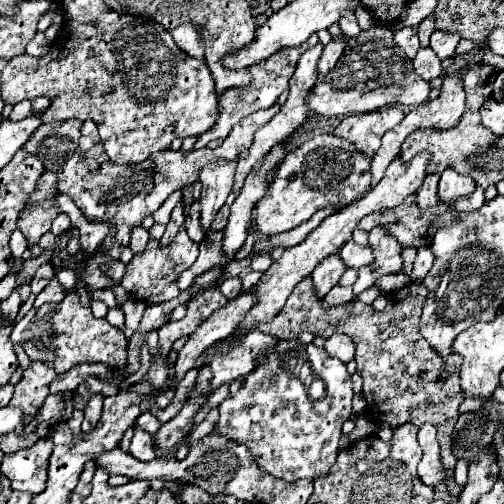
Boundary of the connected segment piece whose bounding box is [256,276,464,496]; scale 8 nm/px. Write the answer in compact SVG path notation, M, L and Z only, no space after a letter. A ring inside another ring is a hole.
M312 278L302 280L288 296L280 316L268 324L256 324L256 330L268 332L280 340L298 338L302 332L312 332L314 336L328 338L336 332L346 334L356 344L356 364L358 374L364 380L362 396L368 404L368 414L378 424L390 424L396 428L404 422L412 422L416 426L430 422L438 428L438 442L442 450L442 464L446 468L446 482L450 496L458 496L462 487L452 478L452 470L456 466L456 456L452 456L450 442L452 430L458 420L458 406L464 400L464 392L460 392L458 370L446 372L442 370L442 358L430 348L430 344L420 336L418 322L422 304L426 300L424 284L412 282L404 286L400 292L388 294L388 304L382 312L376 312L372 306L350 300L332 308L324 308L324 300L316 300L316 292L312 292Z

